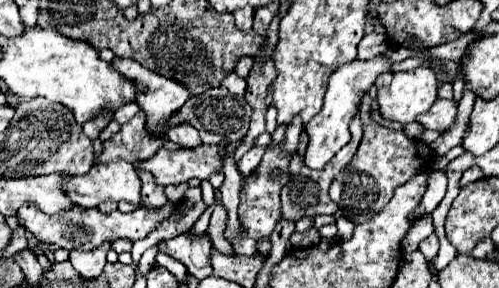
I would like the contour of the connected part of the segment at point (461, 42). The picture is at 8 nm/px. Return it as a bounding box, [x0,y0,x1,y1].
[428,33,474,61]

